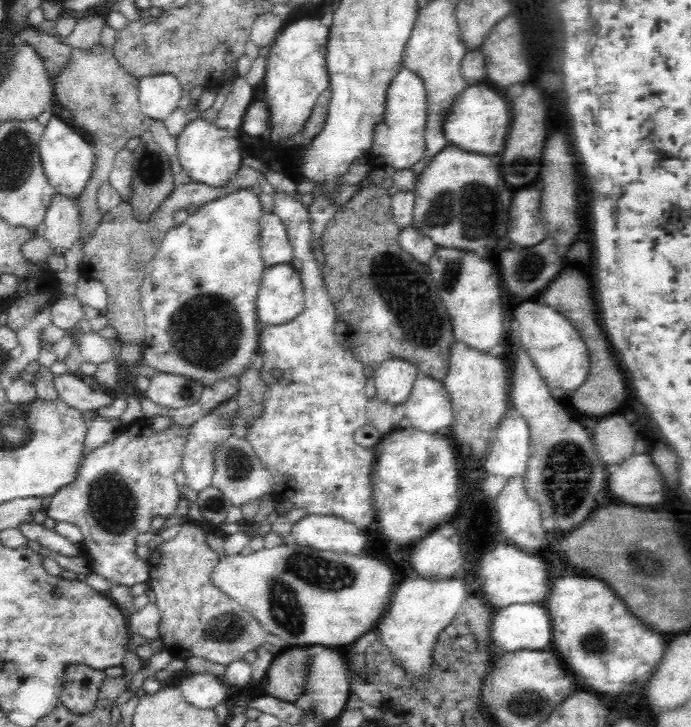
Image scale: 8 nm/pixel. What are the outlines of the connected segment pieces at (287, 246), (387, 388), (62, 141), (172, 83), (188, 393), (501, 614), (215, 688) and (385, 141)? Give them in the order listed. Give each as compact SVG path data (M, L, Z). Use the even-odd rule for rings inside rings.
M263 212L259 220L261 257L266 267L275 264L291 263L294 257L293 246L282 219L272 212Z
M390 359L373 368L375 395L393 405L402 404L412 392L419 372L417 366L404 359Z
M52 116L40 139L39 151L44 172L49 182L47 192L51 194L59 192L66 196L80 196L91 177L95 161L92 145L78 134L74 127L69 126L60 118Z
M170 73L139 79L139 103L145 116L164 121L178 106L184 104L180 81Z
M157 373L150 378L146 397L160 406L177 409L198 402L202 392L203 388L186 376Z
M514 603L493 613L491 618L491 644L500 652L514 650L544 650L552 644L552 622L548 611L538 604Z
M192 672L179 682L179 687L196 708L214 708L228 697L228 684L211 672Z
M402 68L388 85L385 103L385 113L376 125L370 151L382 156L389 171L410 168L426 156L427 96L424 81L409 68Z

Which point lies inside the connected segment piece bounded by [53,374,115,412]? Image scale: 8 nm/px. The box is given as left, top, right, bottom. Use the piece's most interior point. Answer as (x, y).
(71, 390)

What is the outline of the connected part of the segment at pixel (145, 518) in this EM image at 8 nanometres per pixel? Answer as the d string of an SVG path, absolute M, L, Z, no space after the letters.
M142 417L120 428L116 436L87 454L79 464L76 478L70 484L62 486L53 496L50 505L44 509L47 516L55 522L76 524L82 533L82 555L91 571L110 580L114 585L134 586L138 582L148 583L149 563L136 555L136 537L151 531L154 517L168 518L175 514L179 505L182 455L188 440L189 426L180 426L175 422L160 431L150 427L148 419Z

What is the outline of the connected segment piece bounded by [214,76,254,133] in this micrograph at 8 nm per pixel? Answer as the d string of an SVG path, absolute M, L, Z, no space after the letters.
M236 77L232 83L222 109L214 119L216 125L231 133L235 133L243 124L248 106L254 100L254 88L244 77Z

